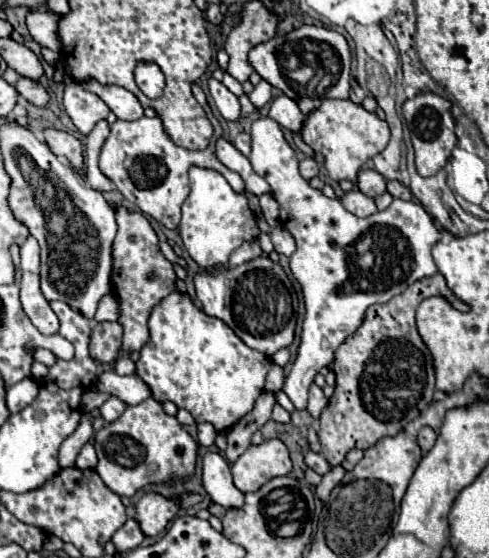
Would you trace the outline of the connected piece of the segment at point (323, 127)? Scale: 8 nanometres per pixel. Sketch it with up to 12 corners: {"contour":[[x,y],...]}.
{"contour":[[327,99],[301,137],[331,179],[351,179],[387,147],[389,127]]}

